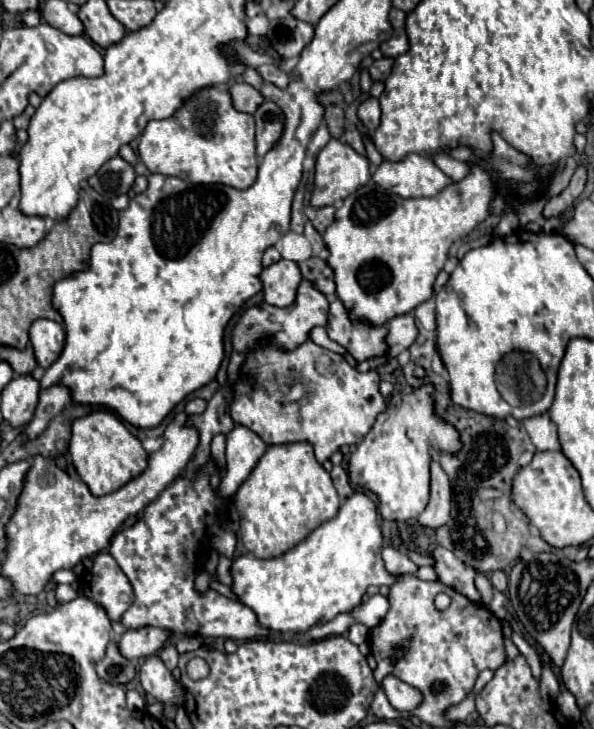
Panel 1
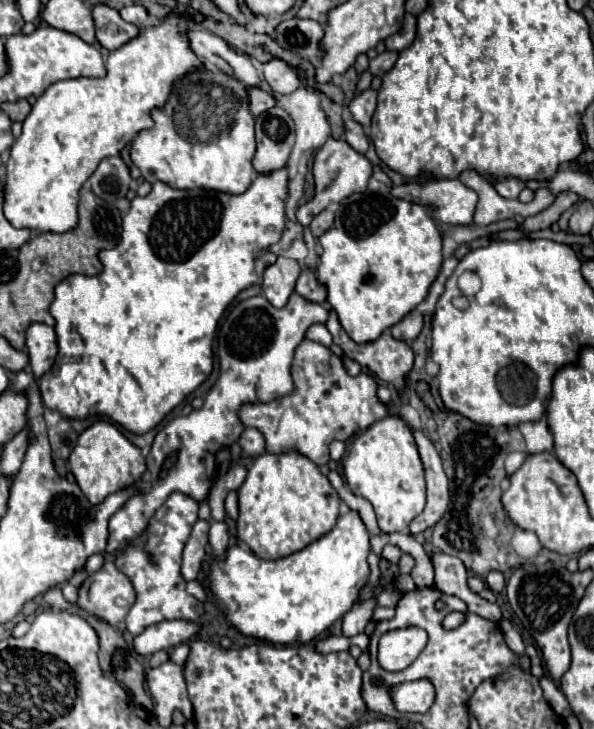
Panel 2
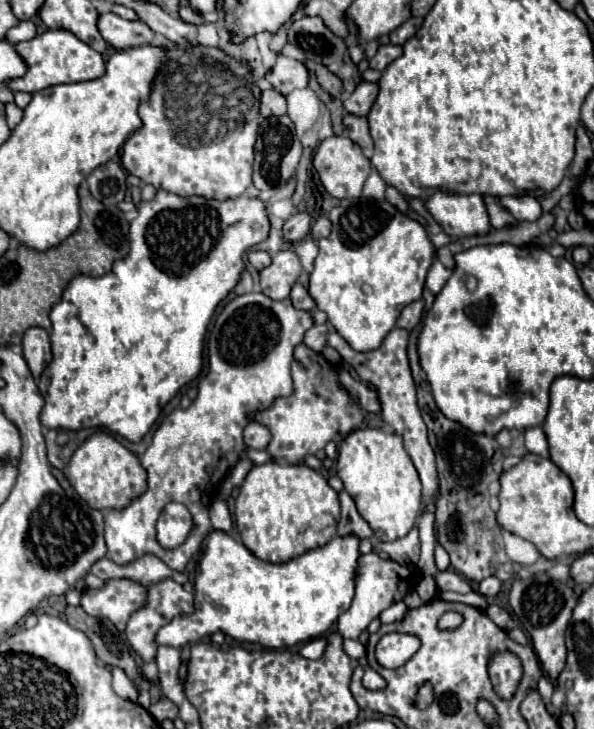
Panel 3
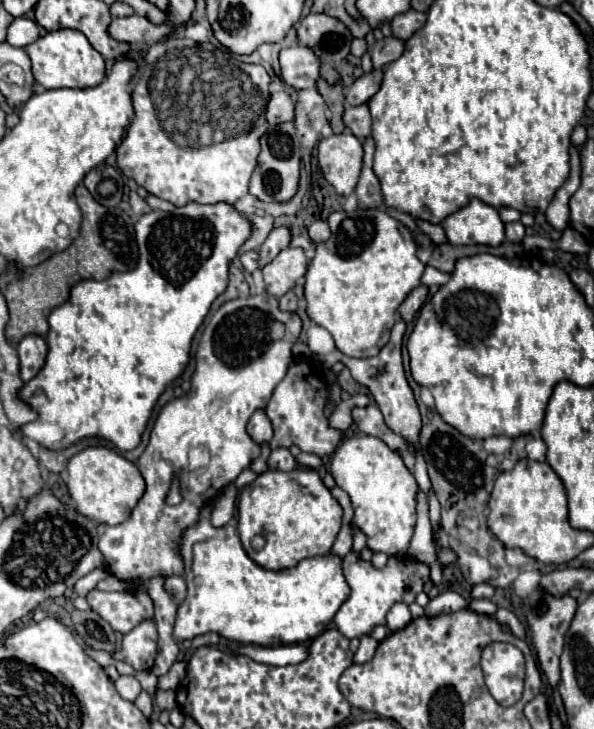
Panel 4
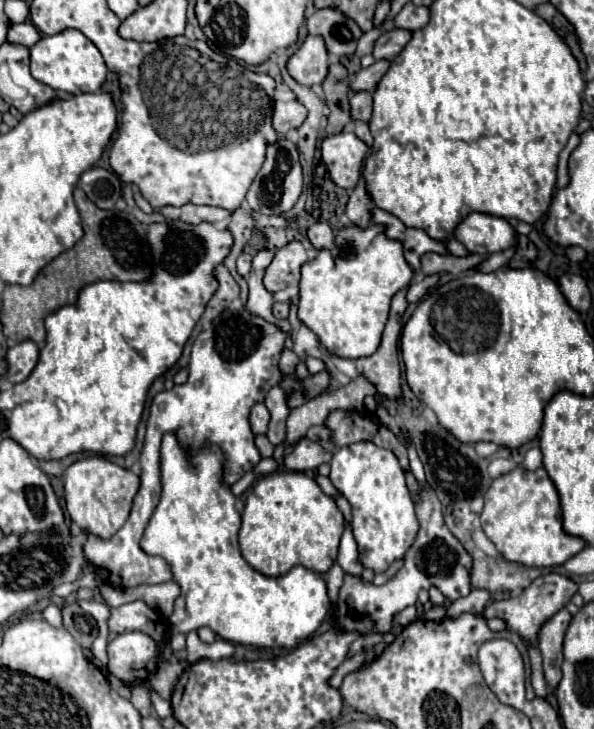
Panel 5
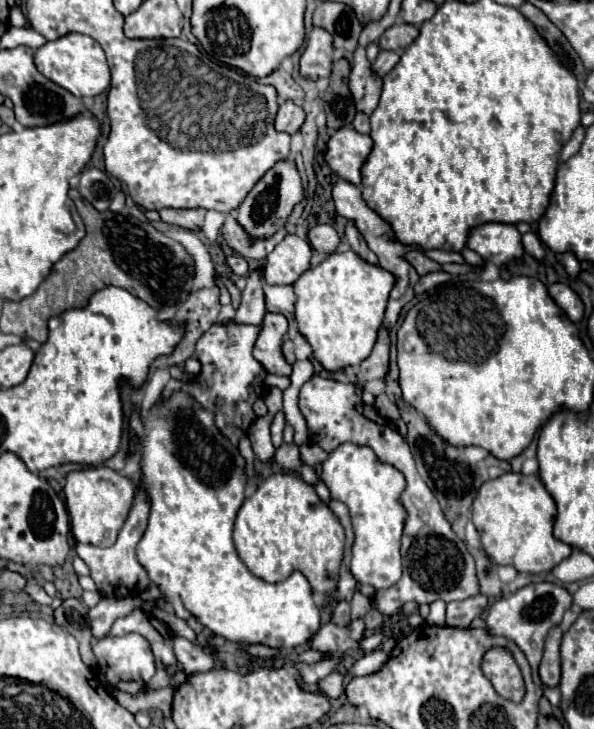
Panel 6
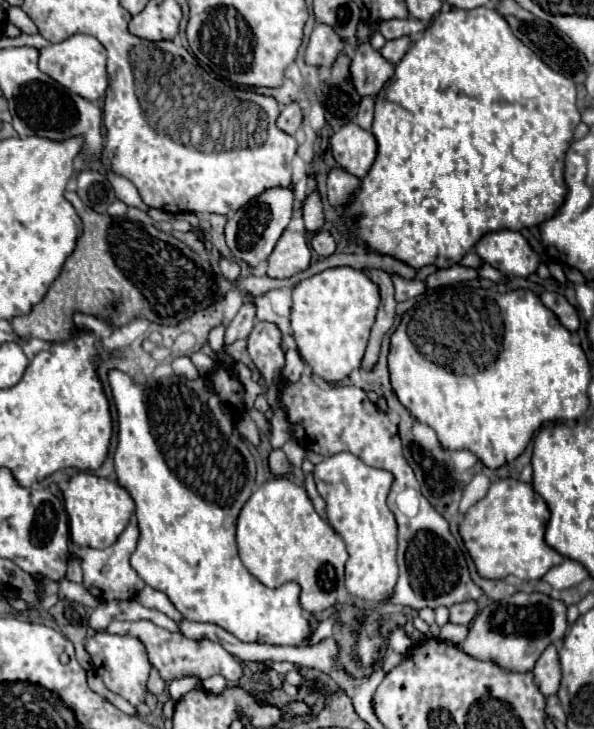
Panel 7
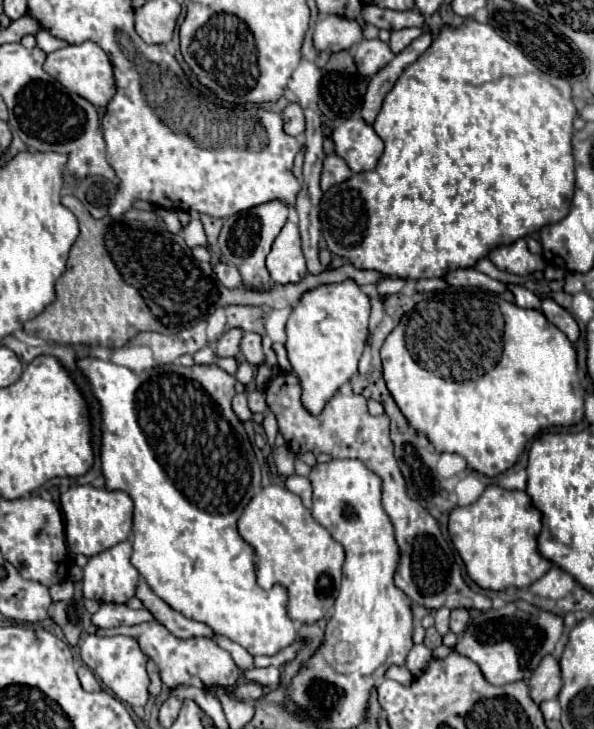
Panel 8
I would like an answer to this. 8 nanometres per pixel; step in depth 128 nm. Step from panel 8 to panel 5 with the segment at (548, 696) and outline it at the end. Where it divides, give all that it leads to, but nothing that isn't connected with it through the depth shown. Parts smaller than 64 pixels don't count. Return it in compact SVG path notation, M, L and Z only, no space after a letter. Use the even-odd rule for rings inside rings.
M562 608L558 614L554 614L540 630L538 636L538 648L544 660L544 678L546 684L550 688L556 688L560 678L562 678L562 640L564 640L564 632L568 628L570 622L570 614L566 608Z

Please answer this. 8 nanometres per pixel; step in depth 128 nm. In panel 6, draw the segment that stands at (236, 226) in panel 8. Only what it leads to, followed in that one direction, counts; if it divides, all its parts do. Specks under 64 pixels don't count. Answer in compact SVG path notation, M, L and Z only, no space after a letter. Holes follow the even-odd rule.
M292 160L278 162L272 170L268 170L258 180L258 184L252 188L252 192L246 196L246 200L240 204L240 208L236 212L236 220L252 242L266 240L266 238L274 236L280 228L286 226L288 216L292 214L292 208L302 200L302 196L304 196L304 188L302 188L296 164Z

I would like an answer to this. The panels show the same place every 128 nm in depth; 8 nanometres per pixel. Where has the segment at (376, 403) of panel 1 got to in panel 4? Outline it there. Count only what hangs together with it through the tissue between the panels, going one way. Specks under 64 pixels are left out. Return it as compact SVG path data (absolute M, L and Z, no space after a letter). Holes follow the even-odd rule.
M294 360L288 368L286 378L276 386L266 406L266 414L274 428L270 448L272 450L290 448L292 444L296 444L302 452L330 456L340 444L342 432L328 426L328 418L324 416L324 404L326 404L326 382L322 378L320 366L312 360Z

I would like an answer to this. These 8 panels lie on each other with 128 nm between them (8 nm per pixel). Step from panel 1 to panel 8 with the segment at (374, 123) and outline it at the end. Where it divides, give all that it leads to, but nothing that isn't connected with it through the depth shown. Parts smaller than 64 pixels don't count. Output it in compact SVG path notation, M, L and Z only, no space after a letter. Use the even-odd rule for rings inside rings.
M404 28L404 30L394 30L392 38L390 38L390 50L394 54L402 52L412 40L416 40L422 34L420 28Z

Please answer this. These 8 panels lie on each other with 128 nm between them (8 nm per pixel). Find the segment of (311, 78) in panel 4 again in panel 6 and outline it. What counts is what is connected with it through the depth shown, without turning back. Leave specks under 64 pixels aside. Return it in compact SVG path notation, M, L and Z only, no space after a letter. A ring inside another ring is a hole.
M312 28L312 32L308 34L308 42L302 52L302 58L300 58L300 74L312 76L312 78L330 76L332 54L334 54L332 36L326 30Z

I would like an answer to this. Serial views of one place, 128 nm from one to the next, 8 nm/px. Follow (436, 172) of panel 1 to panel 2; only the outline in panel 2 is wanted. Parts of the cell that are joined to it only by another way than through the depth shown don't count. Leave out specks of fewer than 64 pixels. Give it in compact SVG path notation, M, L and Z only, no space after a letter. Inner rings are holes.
M430 178L426 184L418 184L412 180L404 186L394 186L390 190L396 198L420 204L430 208L432 216L438 222L468 226L472 224L478 194L464 186L458 178L454 180L434 180Z

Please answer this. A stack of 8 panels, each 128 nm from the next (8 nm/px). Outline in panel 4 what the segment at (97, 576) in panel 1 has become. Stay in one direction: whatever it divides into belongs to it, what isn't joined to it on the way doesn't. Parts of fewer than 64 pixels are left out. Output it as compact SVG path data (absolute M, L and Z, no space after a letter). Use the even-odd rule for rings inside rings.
M92 590L86 596L90 608L98 612L112 630L120 634L128 634L134 626L144 620L154 620L154 606L152 598L146 592L102 592Z

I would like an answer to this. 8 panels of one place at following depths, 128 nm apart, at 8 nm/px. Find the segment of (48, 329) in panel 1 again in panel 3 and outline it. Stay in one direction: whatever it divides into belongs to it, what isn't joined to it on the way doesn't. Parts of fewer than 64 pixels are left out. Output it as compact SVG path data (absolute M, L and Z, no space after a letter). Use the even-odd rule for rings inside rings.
M28 328L24 334L24 342L22 342L22 354L34 380L38 380L46 364L50 364L52 360L48 332L42 328Z

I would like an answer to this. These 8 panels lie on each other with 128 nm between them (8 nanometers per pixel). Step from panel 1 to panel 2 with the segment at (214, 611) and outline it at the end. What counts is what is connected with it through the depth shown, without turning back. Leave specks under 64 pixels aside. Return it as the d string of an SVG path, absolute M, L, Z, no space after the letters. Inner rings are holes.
M174 492L168 496L164 506L160 506L150 520L146 530L146 540L142 546L128 546L126 550L116 554L116 568L130 578L136 590L136 602L126 616L126 628L132 636L142 634L148 626L158 624L162 620L198 620L204 614L202 602L186 592L186 582L180 574L182 550L190 536L192 524L198 520L198 502L190 496Z

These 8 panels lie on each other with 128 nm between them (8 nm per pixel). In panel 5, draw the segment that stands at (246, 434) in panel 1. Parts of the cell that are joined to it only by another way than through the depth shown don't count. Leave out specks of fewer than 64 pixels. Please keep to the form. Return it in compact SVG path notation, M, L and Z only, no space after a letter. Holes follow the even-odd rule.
M256 404L250 412L250 426L254 434L264 434L268 430L268 422L270 422L270 414L268 408L264 404Z

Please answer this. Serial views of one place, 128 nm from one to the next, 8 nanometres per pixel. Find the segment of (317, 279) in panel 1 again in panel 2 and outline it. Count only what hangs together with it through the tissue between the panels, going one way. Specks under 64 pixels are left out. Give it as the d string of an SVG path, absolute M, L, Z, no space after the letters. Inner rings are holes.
M302 268L302 274L296 282L296 292L308 302L324 304L324 300L326 300L326 288L316 280L314 270L310 270L310 268Z

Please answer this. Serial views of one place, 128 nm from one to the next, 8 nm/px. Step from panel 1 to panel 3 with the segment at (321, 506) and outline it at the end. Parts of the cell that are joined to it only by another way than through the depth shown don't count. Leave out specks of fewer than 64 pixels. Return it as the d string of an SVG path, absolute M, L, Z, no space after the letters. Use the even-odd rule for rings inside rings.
M268 462L248 472L236 498L234 514L244 546L260 560L282 564L334 538L340 502L320 472L302 464Z

